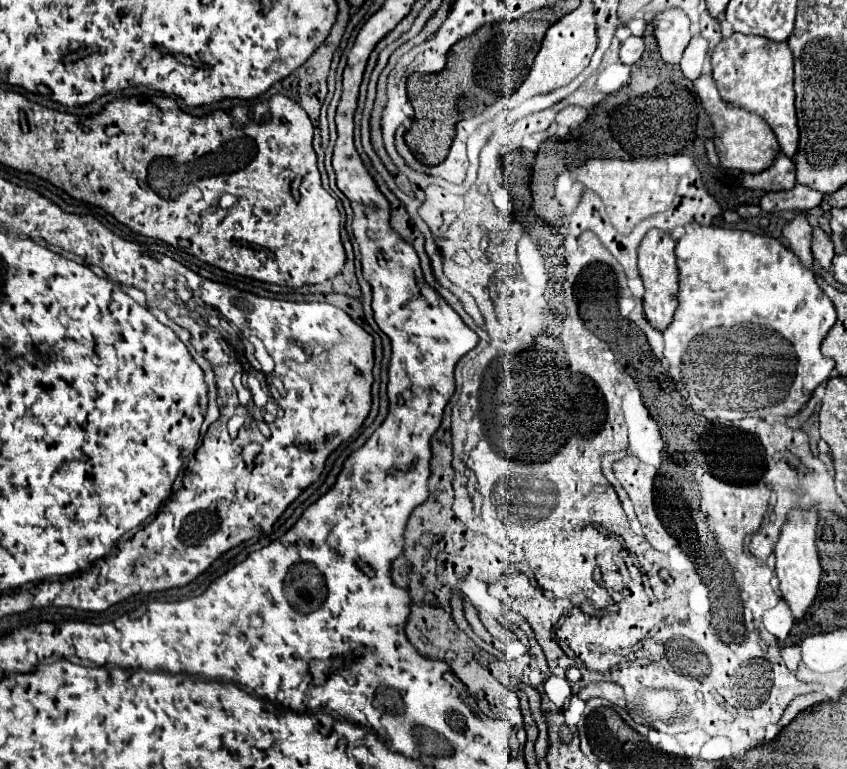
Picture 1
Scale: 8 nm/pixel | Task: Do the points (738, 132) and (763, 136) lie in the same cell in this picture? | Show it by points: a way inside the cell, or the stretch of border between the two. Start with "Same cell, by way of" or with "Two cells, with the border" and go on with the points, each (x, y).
Same cell, by way of (751, 138)

